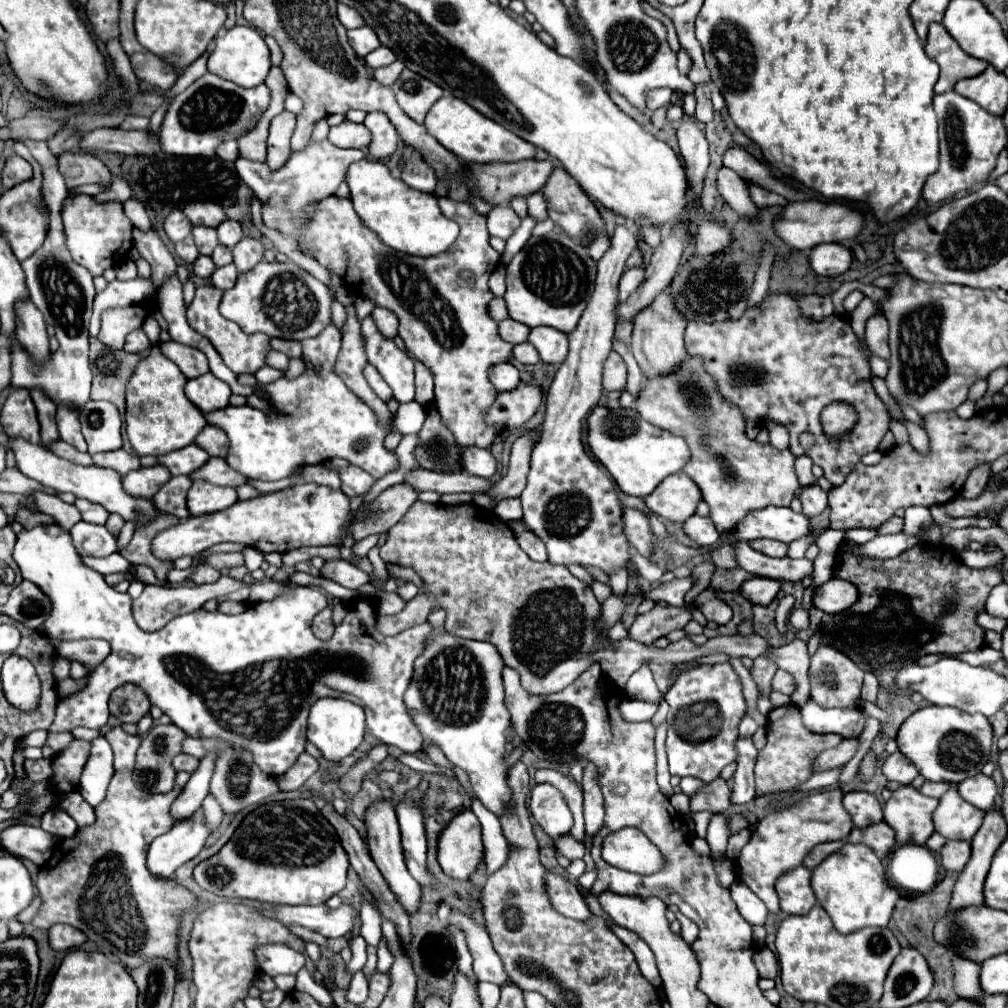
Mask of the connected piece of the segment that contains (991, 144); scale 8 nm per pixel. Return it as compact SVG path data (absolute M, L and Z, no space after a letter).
M950 90L934 96L934 110L938 116L938 136L940 136L940 166L924 184L924 198L938 204L952 198L956 192L972 190L984 184L990 172L996 168L998 154L1006 146L1006 128L1000 116L986 112L974 100Z

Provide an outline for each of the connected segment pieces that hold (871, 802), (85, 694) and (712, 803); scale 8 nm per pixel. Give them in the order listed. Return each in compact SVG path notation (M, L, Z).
M848 792L842 804L856 828L866 828L882 820L882 806L870 792Z
M60 524L24 528L18 534L14 560L20 566L22 576L38 584L54 602L54 610L44 622L44 628L50 638L104 638L112 646L110 658L106 658L90 674L90 682L80 692L60 699L56 718L50 726L52 732L70 732L78 726L100 730L108 720L110 692L126 682L132 682L142 686L150 696L150 702L160 706L162 712L170 716L172 724L184 730L186 736L214 738L226 742L232 748L246 750L254 756L254 762L262 768L262 772L272 778L282 776L302 754L306 744L306 720L310 706L322 696L334 696L360 704L366 710L368 730L384 744L398 746L402 752L410 754L416 754L418 744L422 744L422 736L418 736L418 728L414 728L414 722L410 722L402 696L410 684L412 664L420 656L424 640L432 634L432 626L428 622L408 628L408 632L402 632L394 638L382 634L378 636L376 610L372 602L368 602L366 598L358 598L356 602L352 602L344 622L336 628L334 636L324 642L318 640L310 630L312 618L328 606L324 592L320 592L318 588L294 584L292 588L286 588L282 596L270 602L250 604L238 616L228 616L218 610L196 610L190 614L176 616L162 630L144 632L134 622L132 598L110 588L104 582L102 574L82 562L70 532Z
M718 778L708 782L704 788L690 796L690 812L728 812L730 810L730 788L728 782Z

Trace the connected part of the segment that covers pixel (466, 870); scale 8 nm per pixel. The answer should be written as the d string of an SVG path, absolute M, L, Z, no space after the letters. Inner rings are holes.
M466 810L438 840L438 862L446 876L468 880L484 862L482 826L474 812Z

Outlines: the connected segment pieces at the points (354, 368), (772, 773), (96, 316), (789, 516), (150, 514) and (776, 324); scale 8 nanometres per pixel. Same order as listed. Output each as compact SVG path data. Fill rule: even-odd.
M354 306L346 308L348 320L342 330L342 352L338 354L334 372L354 390L356 396L360 396L364 402L370 404L370 408L386 418L388 406L384 400L380 400L374 390L368 386L368 382L362 376L362 368L366 366L366 352L364 352L364 338L360 336L360 324L354 314Z
M792 704L774 708L768 714L766 734L768 734L766 748L760 750L756 766L754 766L758 794L774 794L780 790L790 790L800 782L806 782L812 776L810 760L814 760L814 756L818 756L818 752L824 752L826 748L834 748L836 744L842 742L840 734L812 734L812 732L808 732L802 726L798 708L794 708Z
M136 276L136 278L126 280L126 282L122 282L122 280L108 282L108 286L102 292L98 292L94 298L94 312L90 318L90 336L98 336L102 310L142 302L152 292L154 292L152 280L142 278L142 276Z
M770 506L762 512L752 512L746 520L732 532L732 540L754 540L770 538L784 544L790 544L798 538L810 534L810 520L804 514L794 512L792 508Z
M22 438L10 440L10 448L16 454L18 470L22 474L26 474L28 478L34 478L40 484L50 486L58 492L72 492L76 498L96 502L96 504L104 506L108 512L120 514L124 518L124 522L134 522L136 528L148 526L160 514L160 510L154 506L154 502L150 498L136 498L136 496L126 494L122 488L122 476L112 468L102 468L102 466L94 466L94 464L80 466L80 464L74 464L74 462L64 460L60 456L54 456L52 452L46 452L40 444L30 444Z
M782 292L768 294L760 306L746 310L742 318L738 320L724 320L724 322L712 322L712 324L692 320L686 328L686 350L690 354L700 354L704 358L706 370L710 372L710 376L718 380L718 388L722 396L728 396L730 402L738 404L748 420L760 422L768 418L772 422L786 426L790 432L790 450L796 456L812 458L812 462L824 470L824 478L834 486L840 486L844 482L852 466L860 462L864 454L878 450L882 436L888 432L890 416L882 400L876 396L872 388L870 366L864 358L858 338L852 332L852 326L844 318L838 318L838 316L828 316L822 322L804 318L800 314L798 304L788 294L782 294ZM836 400L852 404L856 412L860 414L860 420L854 426L852 434L842 438L838 444L830 442L824 436L822 426L820 426L822 408ZM802 432L810 432L814 436L816 442L812 448L804 448L800 444L798 438Z

